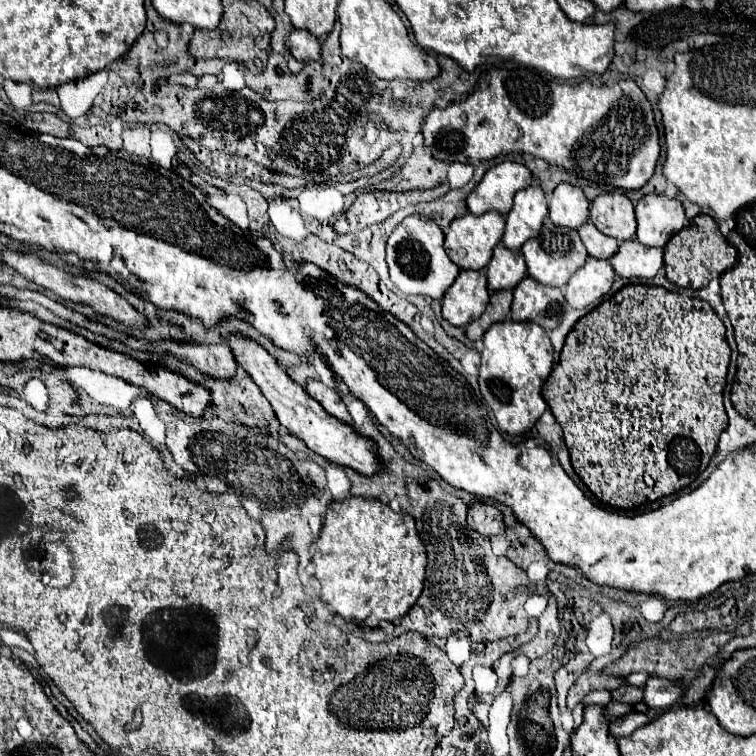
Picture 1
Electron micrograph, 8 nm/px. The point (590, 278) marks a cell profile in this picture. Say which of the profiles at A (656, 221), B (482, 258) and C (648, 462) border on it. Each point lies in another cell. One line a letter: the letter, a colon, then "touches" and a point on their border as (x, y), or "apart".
A: apart
B: apart
C: touches (598, 304)

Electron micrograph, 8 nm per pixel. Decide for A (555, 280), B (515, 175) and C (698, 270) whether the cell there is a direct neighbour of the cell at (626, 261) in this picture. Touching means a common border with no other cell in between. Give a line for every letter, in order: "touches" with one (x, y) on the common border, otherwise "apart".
A: apart
B: apart
C: touches (663, 258)

